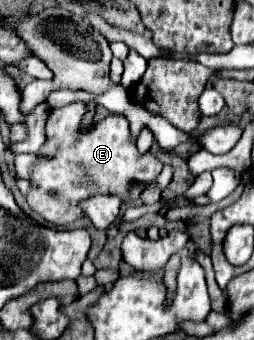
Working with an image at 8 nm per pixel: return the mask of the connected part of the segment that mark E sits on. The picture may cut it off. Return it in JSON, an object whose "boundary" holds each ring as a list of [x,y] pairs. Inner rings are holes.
{"boundary":[[[68,104],[50,112],[50,118],[46,122],[48,142],[40,150],[40,154],[50,156],[50,160],[34,166],[34,188],[26,196],[34,212],[60,226],[68,226],[82,216],[82,210],[78,208],[80,200],[96,194],[114,194],[126,202],[126,190],[132,180],[152,182],[162,170],[162,162],[156,156],[140,154],[136,150],[136,144],[130,140],[128,120],[122,114],[106,116],[106,120],[98,122],[98,126],[92,126],[88,134],[78,136],[80,118],[84,116],[84,112],[84,104]],[[52,188],[58,190],[56,198],[48,196],[48,190]]]}

